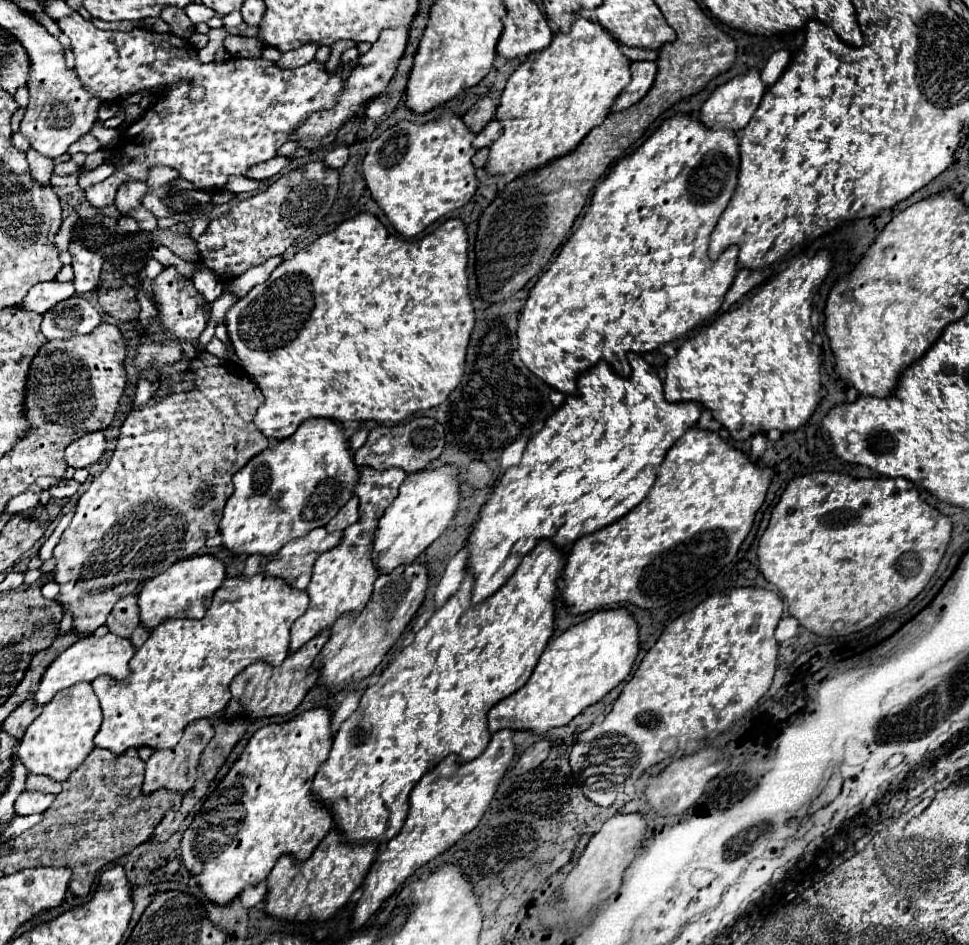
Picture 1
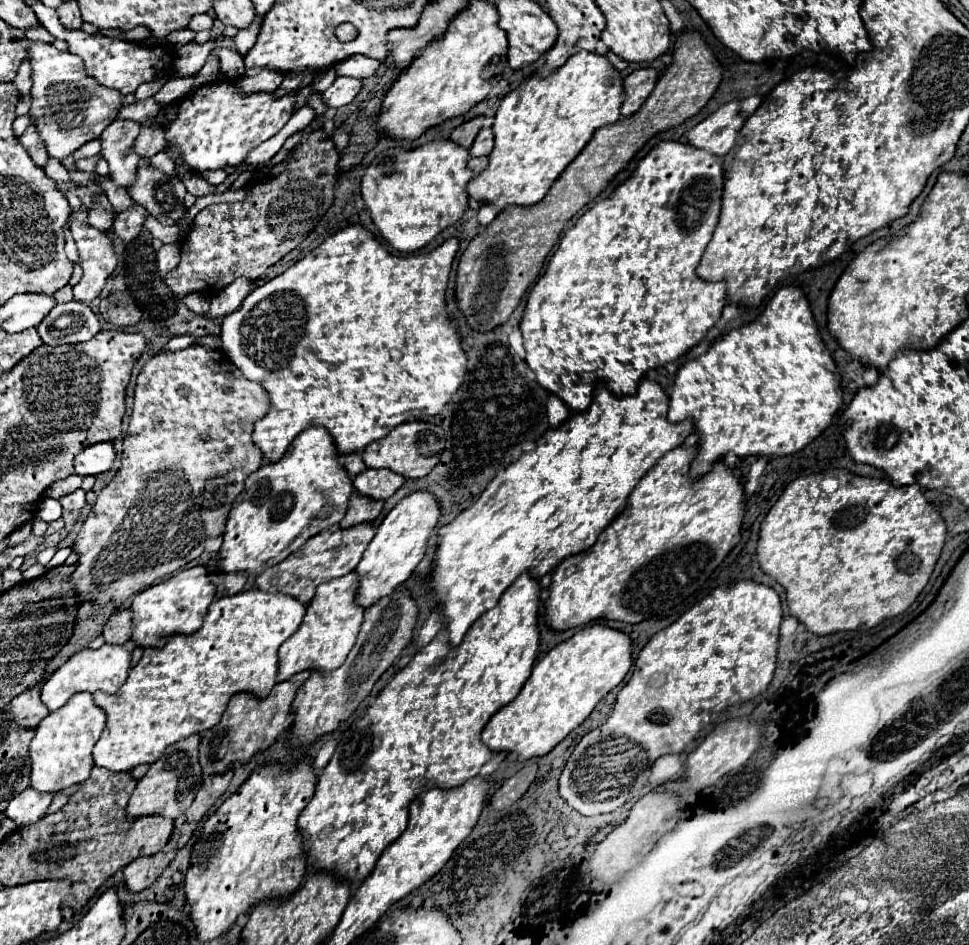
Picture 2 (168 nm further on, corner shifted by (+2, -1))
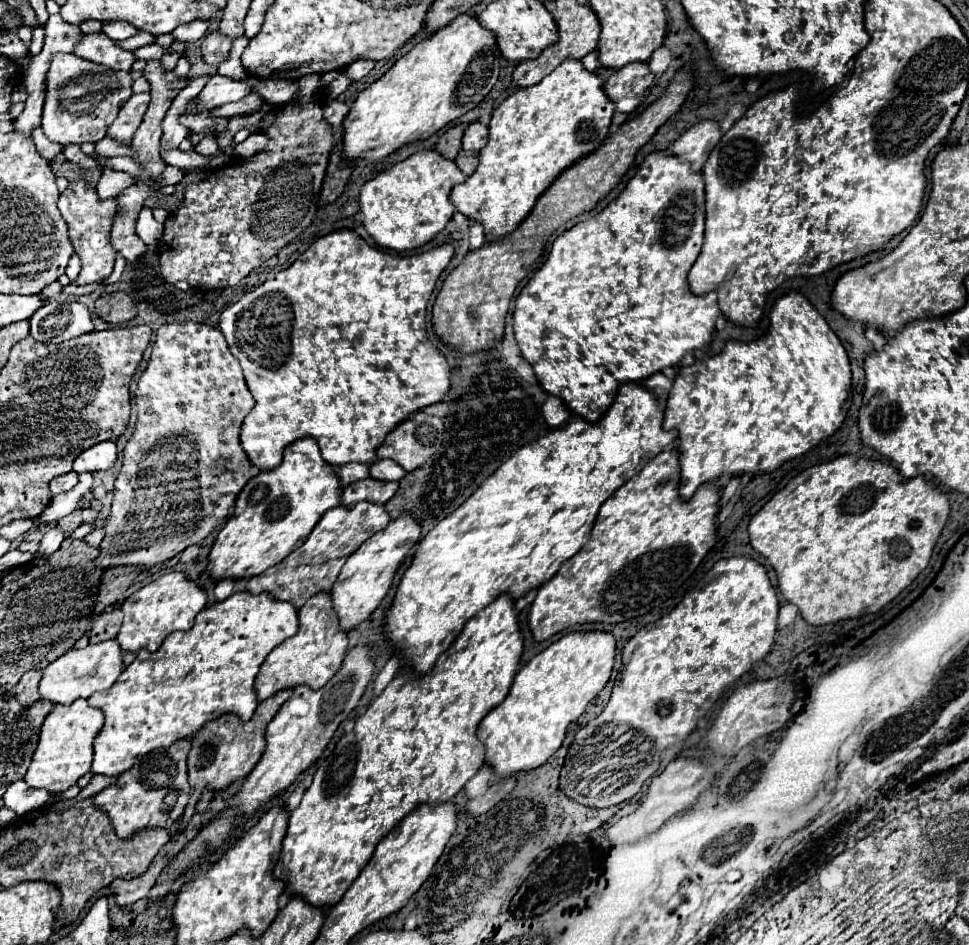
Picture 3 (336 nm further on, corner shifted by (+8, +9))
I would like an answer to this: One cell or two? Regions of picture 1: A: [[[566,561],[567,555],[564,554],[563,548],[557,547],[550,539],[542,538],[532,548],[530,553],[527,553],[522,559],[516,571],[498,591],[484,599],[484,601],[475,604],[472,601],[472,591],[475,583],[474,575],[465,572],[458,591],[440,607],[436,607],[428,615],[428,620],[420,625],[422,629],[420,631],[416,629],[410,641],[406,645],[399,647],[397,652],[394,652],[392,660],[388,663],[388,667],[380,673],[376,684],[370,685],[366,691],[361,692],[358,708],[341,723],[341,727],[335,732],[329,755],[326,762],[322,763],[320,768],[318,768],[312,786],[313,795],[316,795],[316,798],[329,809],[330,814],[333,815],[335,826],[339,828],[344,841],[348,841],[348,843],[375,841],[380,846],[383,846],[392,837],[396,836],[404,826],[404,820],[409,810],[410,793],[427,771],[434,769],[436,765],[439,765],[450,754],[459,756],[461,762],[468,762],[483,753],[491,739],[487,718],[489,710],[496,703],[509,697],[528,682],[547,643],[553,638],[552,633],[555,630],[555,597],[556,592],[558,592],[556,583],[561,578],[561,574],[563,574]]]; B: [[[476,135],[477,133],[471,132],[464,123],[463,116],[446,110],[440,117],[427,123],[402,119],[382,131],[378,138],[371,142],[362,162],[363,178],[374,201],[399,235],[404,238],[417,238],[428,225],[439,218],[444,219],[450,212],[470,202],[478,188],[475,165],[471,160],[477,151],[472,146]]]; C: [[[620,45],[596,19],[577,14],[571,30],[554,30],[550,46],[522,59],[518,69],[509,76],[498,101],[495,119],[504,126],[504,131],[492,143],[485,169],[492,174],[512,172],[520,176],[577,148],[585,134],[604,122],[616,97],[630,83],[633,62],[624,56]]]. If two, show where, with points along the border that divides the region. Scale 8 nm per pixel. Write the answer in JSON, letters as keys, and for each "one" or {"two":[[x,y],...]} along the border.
{"A":"one","B":"one","C":"one"}

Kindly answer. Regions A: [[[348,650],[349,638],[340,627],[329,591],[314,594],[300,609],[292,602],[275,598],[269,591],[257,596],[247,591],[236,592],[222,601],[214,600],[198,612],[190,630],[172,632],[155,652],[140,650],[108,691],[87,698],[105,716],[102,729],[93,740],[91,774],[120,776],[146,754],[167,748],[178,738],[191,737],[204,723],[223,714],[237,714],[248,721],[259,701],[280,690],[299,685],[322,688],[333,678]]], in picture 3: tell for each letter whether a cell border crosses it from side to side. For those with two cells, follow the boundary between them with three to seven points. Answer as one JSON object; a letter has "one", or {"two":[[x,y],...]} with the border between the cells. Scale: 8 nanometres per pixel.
{"A":{"two":[[297,609],[297,630],[286,637],[259,667],[254,683],[258,701]]}}

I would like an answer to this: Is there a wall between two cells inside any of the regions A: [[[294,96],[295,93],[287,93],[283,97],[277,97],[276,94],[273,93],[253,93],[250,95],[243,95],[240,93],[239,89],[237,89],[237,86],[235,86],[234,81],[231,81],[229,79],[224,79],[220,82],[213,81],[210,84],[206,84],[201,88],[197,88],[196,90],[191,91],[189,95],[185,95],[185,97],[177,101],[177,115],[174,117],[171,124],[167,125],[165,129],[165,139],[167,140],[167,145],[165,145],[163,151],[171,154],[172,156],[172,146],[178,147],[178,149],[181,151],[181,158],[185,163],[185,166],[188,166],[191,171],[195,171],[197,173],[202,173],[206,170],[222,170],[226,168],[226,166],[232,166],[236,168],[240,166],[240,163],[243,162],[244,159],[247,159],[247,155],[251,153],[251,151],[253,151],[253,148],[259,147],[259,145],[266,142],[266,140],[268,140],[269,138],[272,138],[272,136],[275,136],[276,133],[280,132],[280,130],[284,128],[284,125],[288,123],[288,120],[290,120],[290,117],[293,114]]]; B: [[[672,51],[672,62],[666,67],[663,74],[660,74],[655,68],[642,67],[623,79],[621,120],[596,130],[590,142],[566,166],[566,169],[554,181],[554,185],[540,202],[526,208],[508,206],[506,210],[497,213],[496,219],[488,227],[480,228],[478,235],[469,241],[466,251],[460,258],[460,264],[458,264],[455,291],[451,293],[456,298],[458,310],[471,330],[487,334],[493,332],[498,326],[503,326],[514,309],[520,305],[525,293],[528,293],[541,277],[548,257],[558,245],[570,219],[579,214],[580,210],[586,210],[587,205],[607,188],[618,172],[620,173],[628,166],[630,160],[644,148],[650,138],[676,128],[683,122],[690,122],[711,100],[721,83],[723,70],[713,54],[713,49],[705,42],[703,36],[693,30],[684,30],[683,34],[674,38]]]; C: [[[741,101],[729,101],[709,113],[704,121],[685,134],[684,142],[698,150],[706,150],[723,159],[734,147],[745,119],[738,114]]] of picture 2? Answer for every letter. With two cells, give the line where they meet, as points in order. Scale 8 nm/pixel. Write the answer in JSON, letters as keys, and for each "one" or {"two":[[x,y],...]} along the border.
{"A":"one","B":{"two":[[660,74],[653,90],[637,110],[632,115],[621,117]]},"C":"one"}

